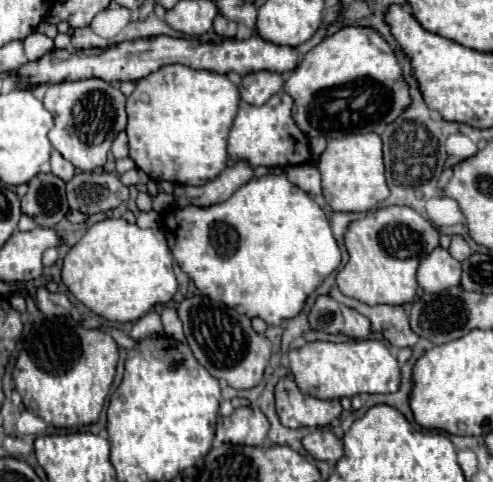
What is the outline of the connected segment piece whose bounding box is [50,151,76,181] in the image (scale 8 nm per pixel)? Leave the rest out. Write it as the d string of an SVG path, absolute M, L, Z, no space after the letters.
M52 151L52 159L50 159L50 165L52 165L52 173L58 175L62 181L68 181L72 179L72 175L76 173L72 163L68 163L58 151Z

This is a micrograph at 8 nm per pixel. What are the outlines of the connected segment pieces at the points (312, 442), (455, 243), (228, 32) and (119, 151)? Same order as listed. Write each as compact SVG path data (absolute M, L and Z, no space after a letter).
M316 429L316 431L308 433L302 439L302 445L310 457L322 459L322 461L338 461L344 453L342 441L336 439L334 433L328 429Z
M458 235L456 237L452 237L452 245L450 245L450 255L454 257L454 259L458 259L458 261L464 261L468 255L472 255L472 251L470 251L470 247L468 247L468 243L464 241L464 239L460 239Z
M216 15L216 19L214 19L214 31L220 37L234 37L236 35L236 23L224 19L222 15Z
M122 131L114 143L112 143L112 153L116 159L122 159L122 157L128 157L128 139L126 139L126 133Z

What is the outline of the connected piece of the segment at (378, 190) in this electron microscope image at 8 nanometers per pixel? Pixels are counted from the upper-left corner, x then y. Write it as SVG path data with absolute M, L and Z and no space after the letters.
M356 133L344 135L342 139L329 139L324 153L320 155L318 171L322 175L322 195L332 211L370 211L390 195L384 179L382 139L376 133Z

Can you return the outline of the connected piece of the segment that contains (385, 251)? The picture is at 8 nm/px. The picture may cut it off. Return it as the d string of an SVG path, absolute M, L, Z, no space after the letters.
M386 207L378 211L370 211L364 219L354 221L346 231L346 249L350 253L348 265L338 273L338 289L360 303L370 307L374 305L404 305L410 303L416 295L416 269L424 257L428 257L438 247L438 231L436 227L418 215L410 207Z

